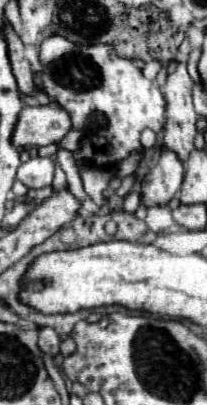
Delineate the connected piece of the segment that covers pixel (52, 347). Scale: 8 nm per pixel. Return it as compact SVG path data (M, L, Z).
M39 328L39 348L43 354L55 358L59 354L59 344L61 340L53 328Z

